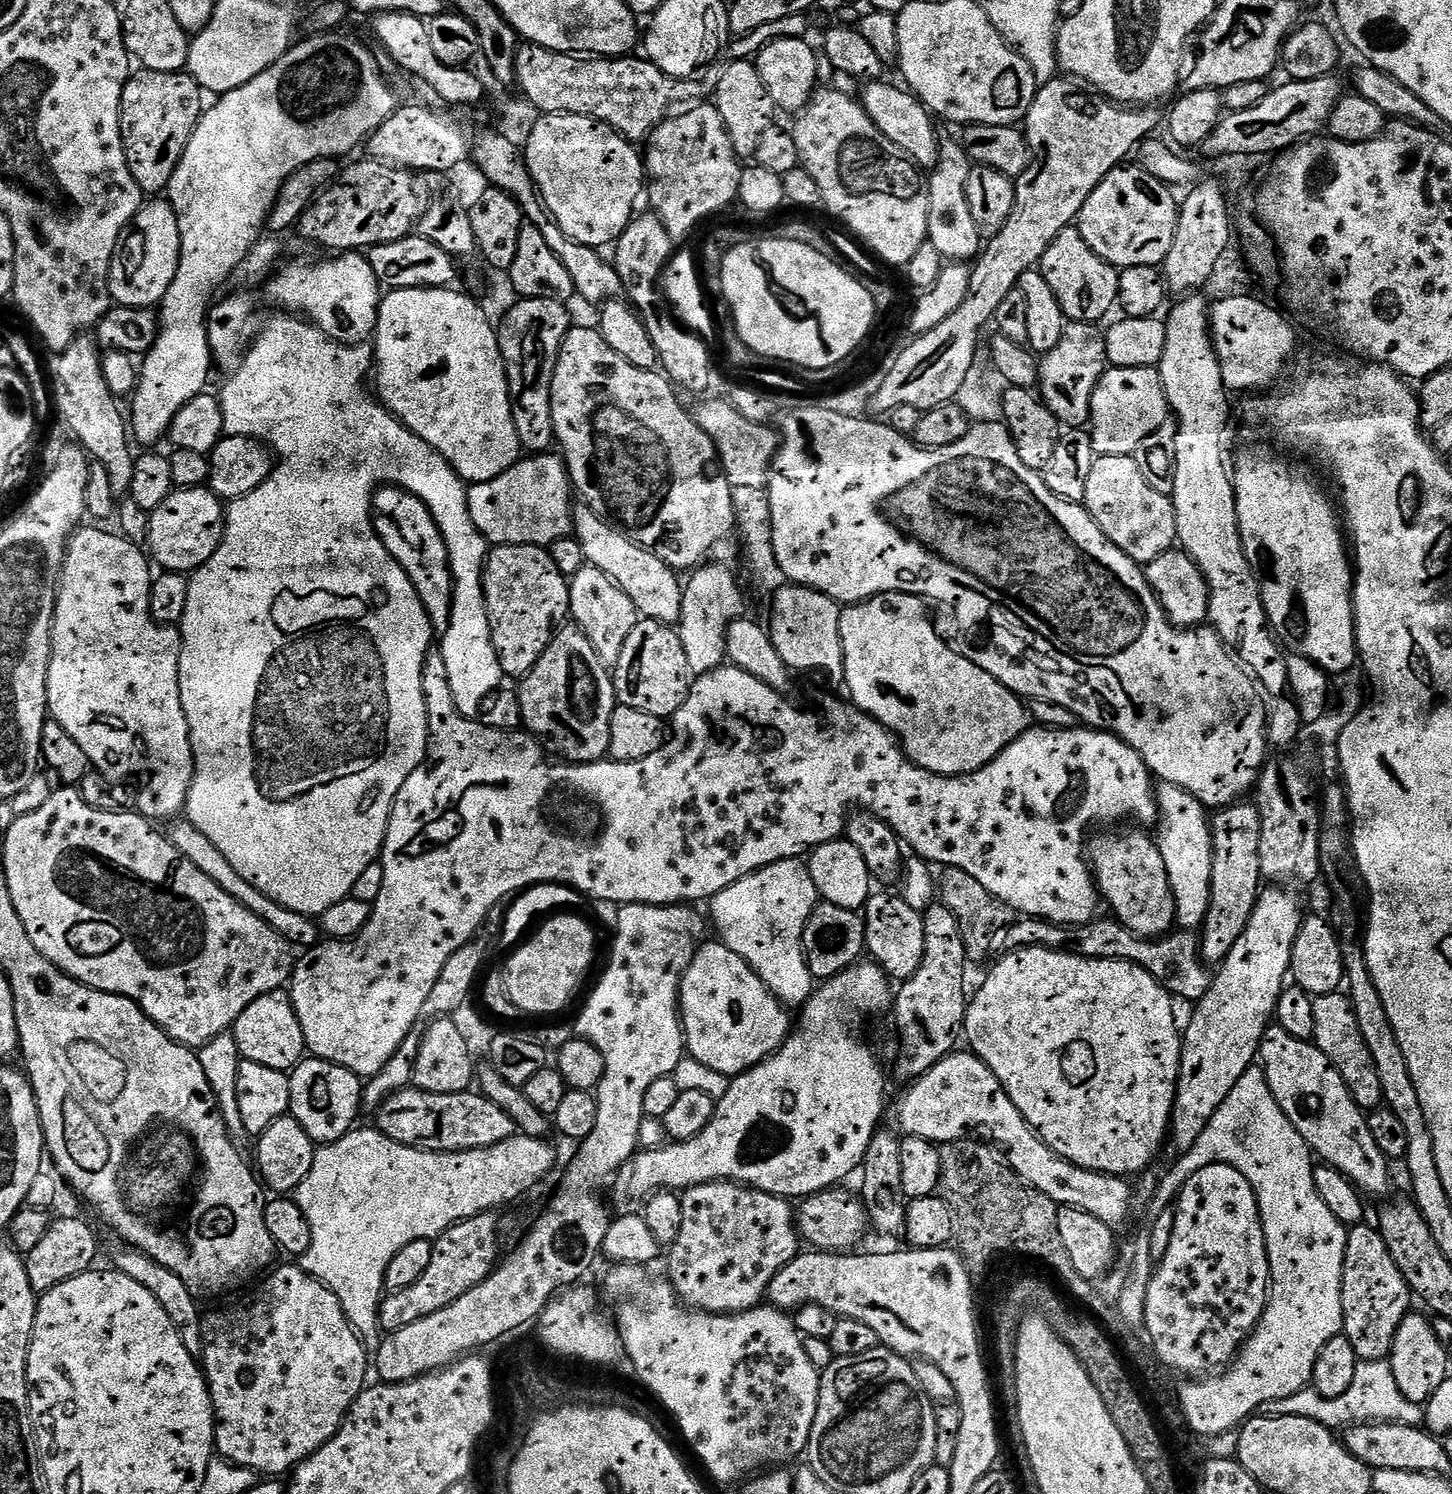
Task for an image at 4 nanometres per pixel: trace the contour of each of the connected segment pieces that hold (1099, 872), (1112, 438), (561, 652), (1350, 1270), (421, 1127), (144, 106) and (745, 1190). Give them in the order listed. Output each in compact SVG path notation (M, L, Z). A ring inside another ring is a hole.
M1104 830L1101 836L1093 835L1090 840L1090 867L1097 889L1105 905L1112 907L1111 915L1125 924L1128 929L1147 940L1167 936L1177 927L1174 894L1170 890L1170 878L1166 878L1166 862L1162 862L1159 843L1147 836L1147 831L1124 832L1121 836L1111 836Z
M1109 367L1092 395L1090 431L1097 456L1130 456L1164 424L1169 423L1170 409L1156 368Z
M575 626L561 628L550 646L546 646L542 658L538 658L528 675L519 681L523 727L535 736L553 757L563 758L567 763L593 764L596 760L605 759L610 746L610 718L618 707L612 678L613 673L604 665L602 658L594 654L594 646L590 646L584 632Z
M1371 1223L1354 1224L1348 1228L1348 1241L1342 1274L1343 1335L1350 1338L1354 1354L1360 1361L1388 1360L1392 1355L1398 1326L1413 1311L1412 1287L1406 1282L1398 1262L1390 1254L1390 1246L1382 1238L1379 1227Z
M409 1086L398 1094L386 1098L384 1105L374 1113L375 1127L386 1134L394 1142L407 1148L417 1148L423 1152L465 1152L478 1150L486 1146L494 1146L498 1142L506 1142L506 1138L517 1135L514 1122L499 1106L494 1106L490 1098L481 1096L479 1091L469 1090L458 1094L434 1094L424 1092L421 1088Z
M140 70L129 75L122 90L120 133L126 162L141 192L160 194L167 189L170 178L194 134L202 115L200 84L182 72L149 72Z
M715 1180L714 1182L699 1184L693 1188L685 1188L680 1196L680 1201L682 1202L682 1230L666 1252L666 1260L668 1256L666 1279L672 1285L672 1289L676 1291L677 1296L689 1309L716 1312L720 1316L727 1316L734 1312L749 1312L752 1308L761 1307L765 1303L766 1293L774 1274L778 1274L778 1270L790 1266L793 1258L800 1255L802 1251L802 1237L798 1231L798 1216L794 1208L788 1205L791 1203L785 1197L766 1194L762 1190L749 1188L746 1184L736 1184L732 1180Z

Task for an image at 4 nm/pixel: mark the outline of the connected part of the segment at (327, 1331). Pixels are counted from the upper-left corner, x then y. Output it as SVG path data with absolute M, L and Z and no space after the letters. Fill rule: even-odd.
M288 1264L285 1268L278 1268L269 1271L255 1285L257 1288L253 1292L245 1291L240 1294L245 1294L245 1296L237 1295L235 1297L237 1300L233 1304L228 1304L225 1308L218 1309L217 1312L205 1311L200 1321L200 1337L204 1347L202 1371L208 1381L208 1393L212 1396L212 1410L216 1414L215 1451L231 1464L248 1468L257 1474L265 1472L263 1475L268 1478L283 1477L283 1472L284 1475L291 1473L292 1469L298 1467L306 1458L310 1458L322 1446L326 1446L326 1442L330 1442L330 1438L334 1438L334 1434L342 1426L342 1422L348 1416L350 1406L364 1391L366 1387L364 1379L367 1378L368 1372L370 1376L370 1353L364 1347L356 1331L350 1326L350 1322L331 1288L327 1288L320 1280L315 1280L311 1274L304 1271L303 1267L296 1265L295 1268L294 1265Z

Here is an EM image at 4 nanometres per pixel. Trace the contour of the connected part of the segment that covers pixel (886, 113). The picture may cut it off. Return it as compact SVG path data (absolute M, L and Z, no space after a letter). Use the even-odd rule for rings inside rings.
M868 82L863 85L862 103L866 114L870 114L874 126L878 126L878 130L882 130L882 134L886 134L886 138L890 138L894 146L902 149L913 164L924 170L935 168L940 158L941 137L936 136L936 128L932 125L932 113L924 107L924 103L918 97L908 91L907 87L895 88L892 84L884 83Z

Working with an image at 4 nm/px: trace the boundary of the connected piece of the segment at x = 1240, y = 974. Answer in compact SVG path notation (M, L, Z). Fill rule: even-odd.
M1268 886L1261 891L1242 938L1234 942L1234 950L1230 950L1223 964L1219 965L1218 971L1212 977L1210 990L1195 1005L1196 1013L1193 1014L1188 1028L1186 1024L1183 1029L1180 1077L1176 1083L1176 1100L1172 1103L1170 1125L1170 1144L1177 1148L1177 1153L1189 1152L1194 1142L1198 1142L1198 1137L1201 1136L1202 1130L1206 1130L1210 1118L1214 1118L1218 1106L1222 1106L1230 1090L1234 1090L1234 1082L1238 1082L1238 1078L1242 1078L1242 1074L1246 1074L1246 1070L1253 1067L1264 1031L1273 1023L1276 1003L1292 971L1294 940L1298 938L1298 930L1306 915L1305 909L1300 909L1300 904L1292 892L1295 891L1284 886Z

